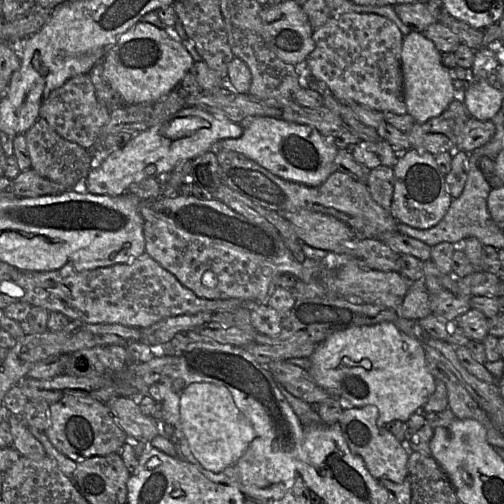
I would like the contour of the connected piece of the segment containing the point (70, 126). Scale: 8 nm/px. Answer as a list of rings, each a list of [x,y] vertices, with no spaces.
[[[79,75],[70,78],[50,93],[40,108],[40,117],[64,139],[90,150],[95,146],[110,112],[97,98],[88,75]]]

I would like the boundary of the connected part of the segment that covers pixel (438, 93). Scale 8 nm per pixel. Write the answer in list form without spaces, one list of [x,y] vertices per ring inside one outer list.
[[[412,31],[404,36],[401,66],[404,81],[404,99],[407,113],[417,123],[440,115],[458,95],[450,71],[441,62],[442,53],[424,34]]]

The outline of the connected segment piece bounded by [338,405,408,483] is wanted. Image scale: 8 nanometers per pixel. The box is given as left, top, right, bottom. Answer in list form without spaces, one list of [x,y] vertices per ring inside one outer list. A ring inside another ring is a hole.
[[[372,405],[345,409],[338,421],[342,434],[352,453],[359,456],[368,472],[377,480],[400,483],[407,479],[408,453],[386,428],[377,427],[378,411]]]

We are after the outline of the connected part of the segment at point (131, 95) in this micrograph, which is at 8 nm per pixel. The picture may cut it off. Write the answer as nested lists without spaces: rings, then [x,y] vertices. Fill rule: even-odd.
[[[139,21],[122,34],[102,59],[103,72],[125,105],[155,101],[177,89],[183,77],[190,72],[194,59],[180,41],[171,38],[164,29]]]

